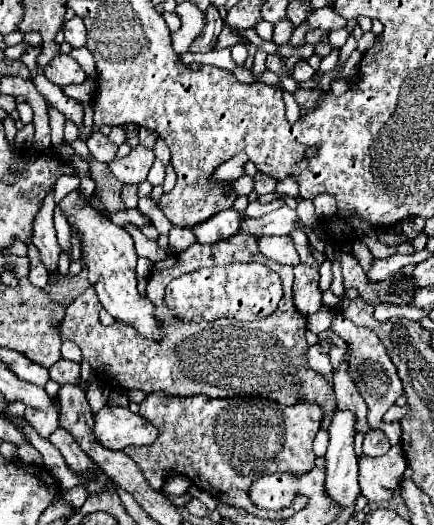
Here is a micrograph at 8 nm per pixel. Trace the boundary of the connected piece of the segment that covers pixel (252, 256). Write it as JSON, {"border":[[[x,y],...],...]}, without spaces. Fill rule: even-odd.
{"border":[[[234,234],[226,240],[220,240],[216,244],[204,246],[194,242],[192,246],[188,246],[186,250],[168,256],[166,260],[160,260],[152,266],[152,272],[148,276],[148,300],[154,304],[154,318],[158,322],[158,326],[162,326],[162,338],[160,340],[150,340],[144,338],[130,322],[118,322],[112,326],[104,326],[98,320],[98,310],[102,308],[98,294],[94,290],[94,286],[90,286],[84,294],[80,294],[74,302],[70,302],[68,310],[66,310],[66,318],[62,322],[62,338],[74,342],[82,354],[84,360],[90,362],[90,366],[94,368],[96,378],[100,378],[102,382],[108,384],[108,388],[116,390],[116,388],[124,388],[124,390],[144,390],[144,392],[168,392],[168,394],[176,394],[176,396],[196,396],[196,394],[204,394],[210,398],[232,398],[232,396],[262,396],[262,398],[270,398],[282,404],[292,404],[292,402],[300,402],[300,400],[310,400],[310,402],[318,402],[320,406],[324,406],[324,414],[332,412],[336,408],[336,400],[334,400],[334,392],[332,388],[326,384],[326,380],[310,370],[308,362],[306,362],[306,352],[308,352],[308,344],[306,344],[306,318],[302,318],[292,304],[292,268],[290,266],[282,266],[276,262],[268,262],[256,246],[256,238],[250,234]],[[236,262],[262,262],[266,266],[270,266],[274,272],[278,272],[278,276],[282,278],[282,286],[284,286],[284,296],[278,304],[278,310],[266,318],[254,320],[254,322],[238,322],[234,318],[218,318],[214,322],[178,322],[176,318],[170,316],[170,310],[166,310],[164,306],[164,288],[168,286],[170,280],[204,268],[204,266],[224,266],[224,264],[236,264]]]}

